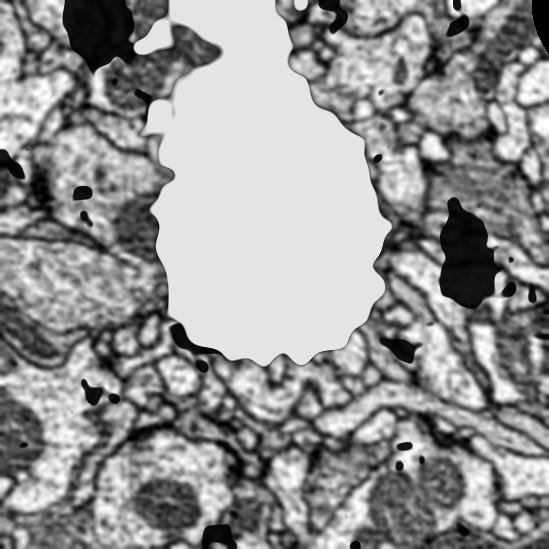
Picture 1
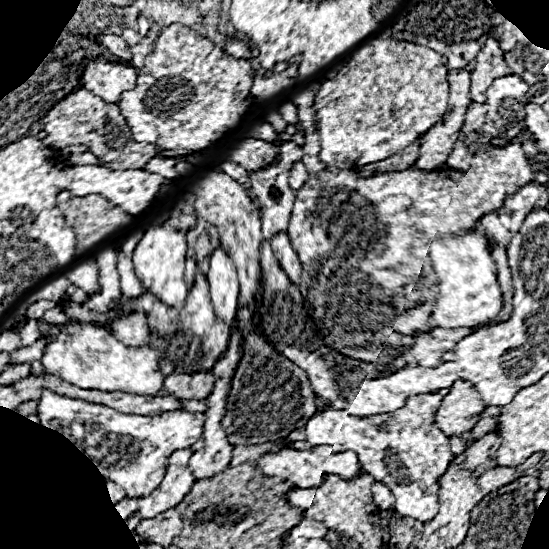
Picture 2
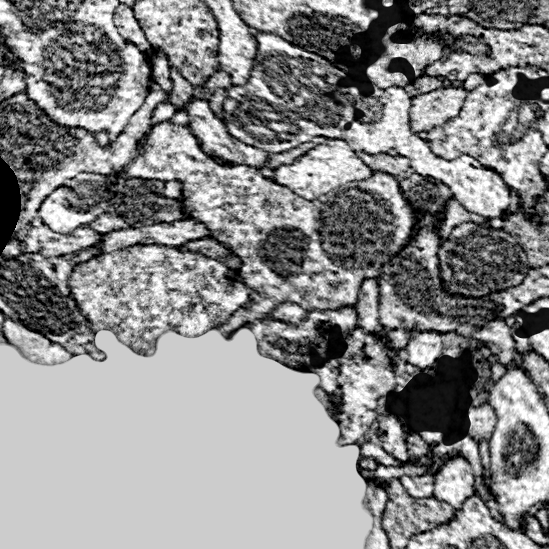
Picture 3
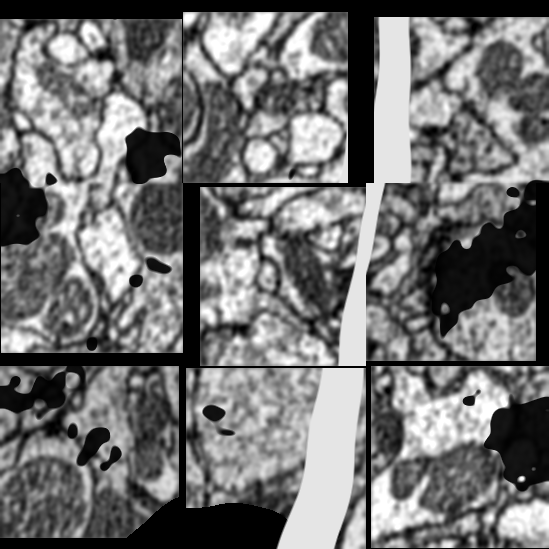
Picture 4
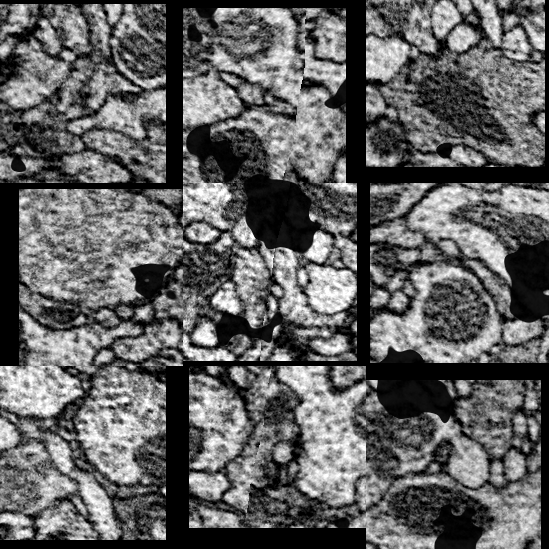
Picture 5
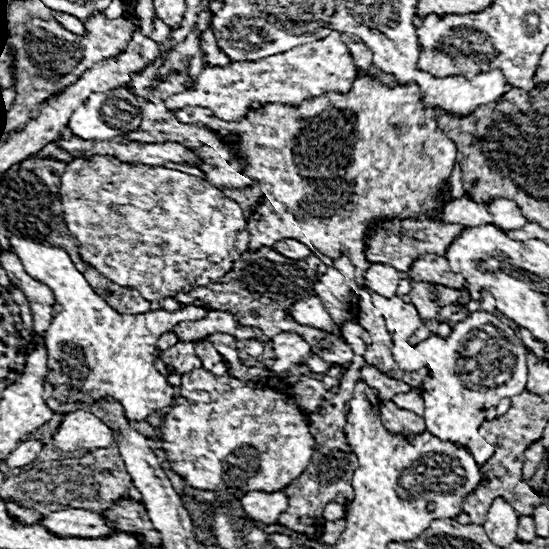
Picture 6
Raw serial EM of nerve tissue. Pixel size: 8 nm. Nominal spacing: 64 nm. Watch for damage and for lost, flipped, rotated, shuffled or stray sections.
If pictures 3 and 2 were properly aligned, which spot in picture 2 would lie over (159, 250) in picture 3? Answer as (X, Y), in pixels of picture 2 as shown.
(423, 133)

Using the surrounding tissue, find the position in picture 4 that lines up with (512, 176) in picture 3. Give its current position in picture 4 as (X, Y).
(111, 91)

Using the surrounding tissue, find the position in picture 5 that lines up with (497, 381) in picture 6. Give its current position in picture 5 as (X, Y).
(471, 334)

